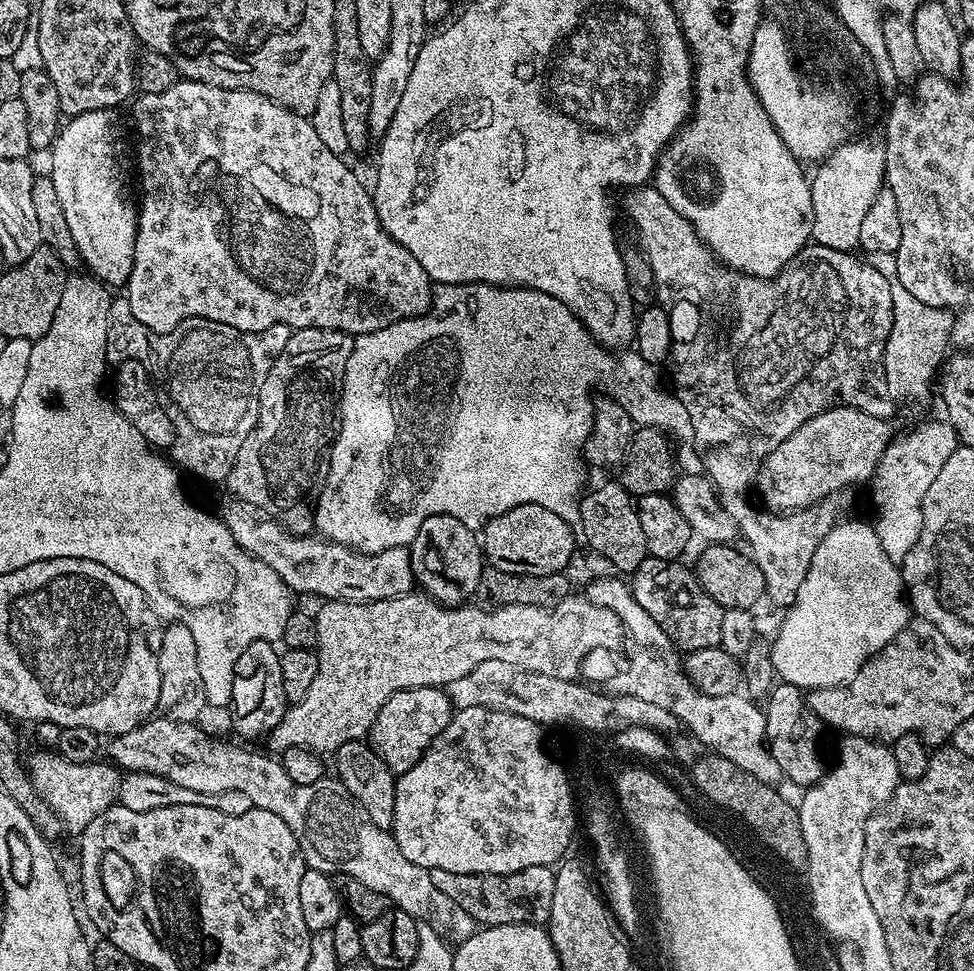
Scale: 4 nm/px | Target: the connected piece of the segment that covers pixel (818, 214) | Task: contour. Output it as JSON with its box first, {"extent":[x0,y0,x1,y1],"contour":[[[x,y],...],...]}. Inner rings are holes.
{"extent":[810,136,885,252],"contour":[[[876,136],[854,141],[841,144],[827,159],[821,161],[810,180],[813,243],[839,252],[853,251],[859,247],[862,221],[885,183],[883,139]]]}

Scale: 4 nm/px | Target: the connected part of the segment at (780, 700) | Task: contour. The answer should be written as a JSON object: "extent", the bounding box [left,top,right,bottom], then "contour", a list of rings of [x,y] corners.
{"extent":[764,683,826,786],"contour":[[[777,683],[776,687],[766,697],[764,708],[766,730],[764,735],[768,741],[768,748],[774,754],[781,773],[788,776],[796,784],[811,786],[818,784],[826,771],[826,763],[820,757],[821,725],[816,715],[808,709],[806,696],[801,689],[794,685]]]}

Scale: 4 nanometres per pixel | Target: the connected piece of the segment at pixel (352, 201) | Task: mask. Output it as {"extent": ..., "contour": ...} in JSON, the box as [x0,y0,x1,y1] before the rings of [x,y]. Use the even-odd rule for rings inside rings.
{"extent":[126,78,433,338],"contour":[[[183,78],[177,79],[175,84],[170,85],[166,90],[162,90],[161,93],[137,95],[131,108],[132,116],[136,119],[136,132],[141,136],[140,145],[136,148],[136,156],[140,159],[140,200],[138,199],[138,215],[136,218],[136,265],[130,270],[130,278],[126,285],[126,291],[128,291],[126,292],[126,299],[130,302],[130,310],[134,314],[134,318],[138,318],[138,322],[142,322],[142,326],[146,326],[151,332],[169,332],[178,327],[183,320],[189,320],[197,316],[214,322],[222,322],[226,326],[234,326],[240,332],[261,332],[275,324],[287,324],[293,330],[329,328],[330,330],[344,331],[355,338],[367,332],[382,330],[400,320],[410,320],[413,316],[423,316],[428,311],[432,302],[433,281],[428,279],[426,270],[422,270],[418,258],[414,258],[414,254],[410,254],[402,246],[398,246],[398,242],[394,242],[394,238],[390,238],[390,234],[386,234],[386,230],[381,226],[376,213],[376,204],[372,200],[372,192],[369,189],[364,189],[363,182],[343,164],[345,161],[341,157],[335,156],[322,142],[322,138],[318,138],[318,133],[314,131],[314,126],[309,117],[299,116],[298,113],[291,112],[289,108],[283,108],[280,104],[275,104],[270,98],[266,98],[257,92],[248,92],[244,88],[219,88],[218,86],[210,86],[206,82],[185,80]]]}

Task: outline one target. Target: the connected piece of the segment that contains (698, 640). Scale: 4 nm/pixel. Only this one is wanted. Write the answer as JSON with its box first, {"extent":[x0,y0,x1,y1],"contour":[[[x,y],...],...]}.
{"extent":[630,556,724,653],"contour":[[[649,556],[630,576],[632,596],[662,626],[681,653],[715,648],[722,638],[724,607],[706,592],[698,582],[695,571],[680,560],[663,560]]]}

